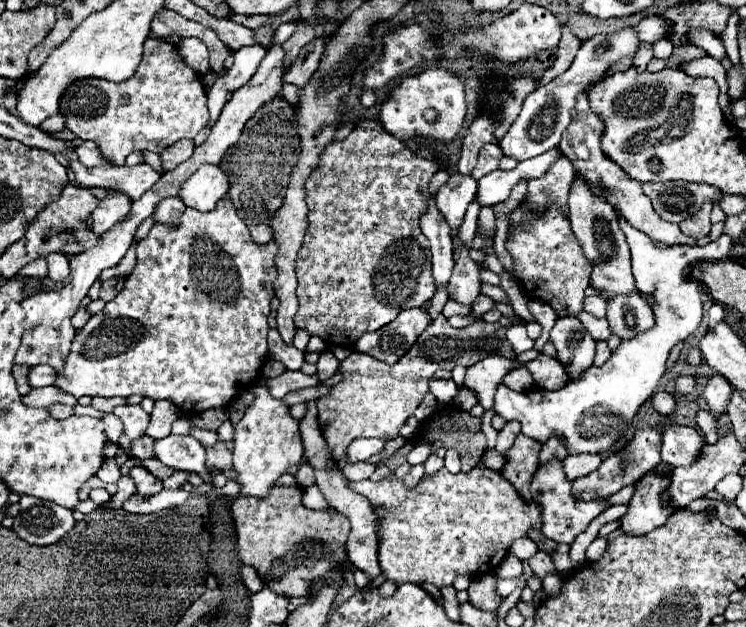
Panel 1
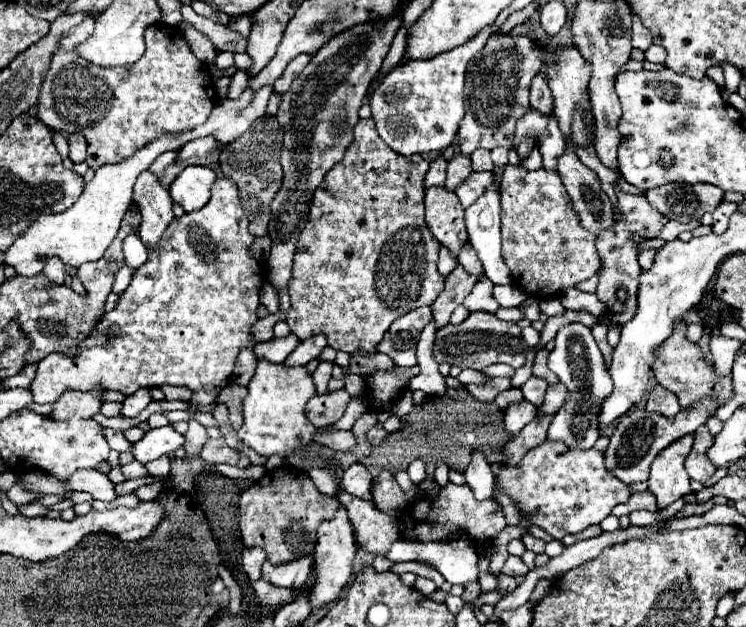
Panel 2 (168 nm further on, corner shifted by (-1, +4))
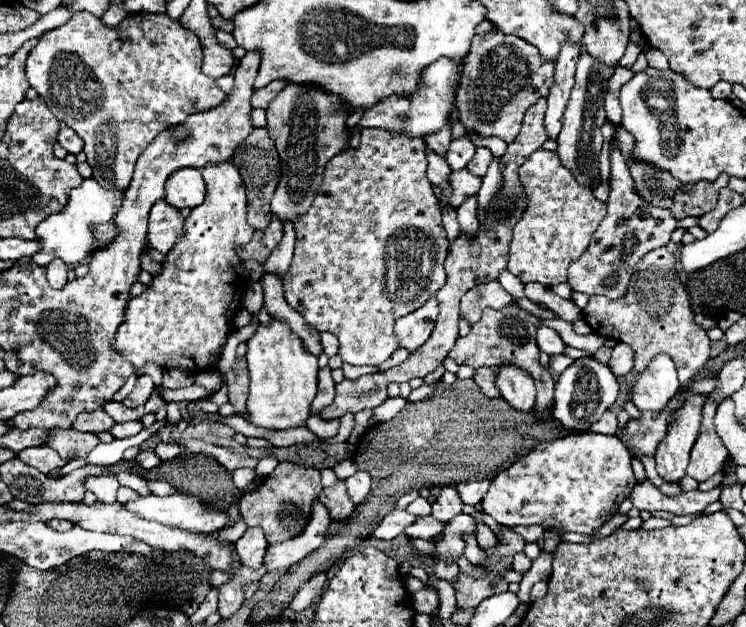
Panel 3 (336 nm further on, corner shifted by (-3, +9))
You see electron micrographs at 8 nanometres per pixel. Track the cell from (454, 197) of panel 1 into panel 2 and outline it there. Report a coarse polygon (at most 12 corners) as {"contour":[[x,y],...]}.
{"contour":[[455,154],[447,166],[445,188],[455,192],[471,168],[471,158]]}

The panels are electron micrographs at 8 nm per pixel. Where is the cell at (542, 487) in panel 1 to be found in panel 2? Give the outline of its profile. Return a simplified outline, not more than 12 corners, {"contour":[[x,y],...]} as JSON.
{"contour":[[545,440],[499,486],[557,540],[631,496],[595,448]]}

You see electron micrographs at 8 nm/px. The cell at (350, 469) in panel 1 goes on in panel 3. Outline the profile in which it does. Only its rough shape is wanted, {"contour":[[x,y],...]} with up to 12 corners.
{"contour":[[357,471],[347,481],[349,497],[361,505],[371,491],[371,475]]}

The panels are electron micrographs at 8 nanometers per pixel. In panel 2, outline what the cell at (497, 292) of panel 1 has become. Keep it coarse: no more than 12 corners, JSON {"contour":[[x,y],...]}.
{"contour":[[469,244],[461,250],[459,260],[469,274],[483,278],[475,250]]}

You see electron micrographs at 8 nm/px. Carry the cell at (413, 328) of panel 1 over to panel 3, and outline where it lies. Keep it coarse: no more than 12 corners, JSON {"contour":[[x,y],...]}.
{"contour":[[431,297],[395,323],[401,347],[421,347],[439,315]]}

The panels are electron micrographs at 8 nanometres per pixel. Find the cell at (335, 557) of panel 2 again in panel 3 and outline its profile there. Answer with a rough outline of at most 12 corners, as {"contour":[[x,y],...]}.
{"contour":[[345,481],[319,493],[335,521],[345,521],[355,511]]}

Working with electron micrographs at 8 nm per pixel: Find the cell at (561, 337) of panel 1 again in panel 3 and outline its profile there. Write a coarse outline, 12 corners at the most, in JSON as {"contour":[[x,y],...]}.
{"contour":[[577,359],[555,385],[553,417],[589,431],[619,393],[611,369]]}

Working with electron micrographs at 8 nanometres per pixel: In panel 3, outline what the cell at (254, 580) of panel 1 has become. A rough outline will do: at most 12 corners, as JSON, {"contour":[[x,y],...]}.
{"contour":[[249,527],[235,545],[241,561],[257,569],[267,539],[259,527]]}

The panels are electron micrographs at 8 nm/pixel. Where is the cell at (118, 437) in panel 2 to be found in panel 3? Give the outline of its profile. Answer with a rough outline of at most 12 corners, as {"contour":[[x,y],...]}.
{"contour":[[103,409],[81,413],[71,427],[93,433],[115,421]]}

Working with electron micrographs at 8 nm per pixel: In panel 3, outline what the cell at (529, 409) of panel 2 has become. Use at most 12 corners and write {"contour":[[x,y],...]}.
{"contour":[[513,363],[493,367],[495,387],[517,411],[535,405],[533,377]]}

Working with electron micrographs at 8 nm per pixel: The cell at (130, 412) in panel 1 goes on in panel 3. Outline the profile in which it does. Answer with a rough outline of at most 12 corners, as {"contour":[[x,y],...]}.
{"contour":[[139,377],[123,405],[145,405],[153,387],[151,377]]}

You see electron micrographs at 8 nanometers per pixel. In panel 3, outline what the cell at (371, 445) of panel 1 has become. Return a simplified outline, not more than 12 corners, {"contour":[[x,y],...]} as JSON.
{"contour":[[319,415],[307,421],[317,437],[333,437],[339,419],[325,421]]}

